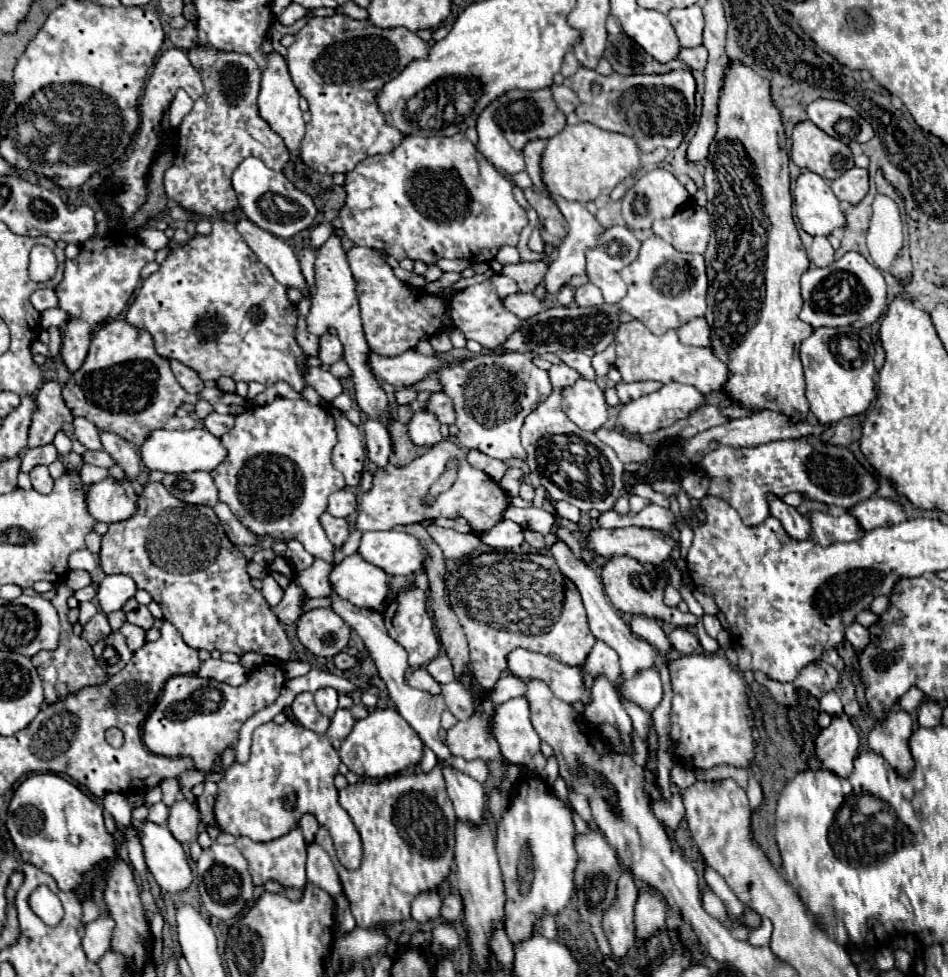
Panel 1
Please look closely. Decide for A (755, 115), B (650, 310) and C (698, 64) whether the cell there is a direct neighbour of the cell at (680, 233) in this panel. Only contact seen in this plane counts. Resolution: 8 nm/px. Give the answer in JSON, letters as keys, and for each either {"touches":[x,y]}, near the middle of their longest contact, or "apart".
{"A":{"touches":[710,228]},"B":{"touches":[675,248]},"C":"apart"}

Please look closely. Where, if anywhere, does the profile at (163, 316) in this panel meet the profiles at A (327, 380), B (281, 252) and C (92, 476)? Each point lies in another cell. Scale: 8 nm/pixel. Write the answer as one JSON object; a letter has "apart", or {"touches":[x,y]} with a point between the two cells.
{"A":{"touches":[304,377]},"B":{"touches":[259,259]},"C":"apart"}

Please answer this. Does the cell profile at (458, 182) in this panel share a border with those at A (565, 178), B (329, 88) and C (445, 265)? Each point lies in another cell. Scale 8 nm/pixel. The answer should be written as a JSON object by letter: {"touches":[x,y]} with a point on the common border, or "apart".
{"A":"apart","B":{"touches":[375,155]},"C":{"touches":[454,258]}}

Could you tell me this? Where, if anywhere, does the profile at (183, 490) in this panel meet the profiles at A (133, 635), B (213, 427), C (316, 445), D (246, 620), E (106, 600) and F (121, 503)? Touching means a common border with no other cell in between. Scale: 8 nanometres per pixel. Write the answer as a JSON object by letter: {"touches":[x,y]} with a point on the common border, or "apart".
{"A":"apart","B":"apart","C":{"touches":[215,485]},"D":{"touches":[181,499]},"E":"apart","F":"apart"}

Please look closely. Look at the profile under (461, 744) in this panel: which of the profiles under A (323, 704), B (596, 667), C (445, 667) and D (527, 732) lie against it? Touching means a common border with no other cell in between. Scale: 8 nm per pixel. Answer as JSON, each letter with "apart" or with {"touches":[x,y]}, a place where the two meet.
{"A":"apart","B":"apart","C":"apart","D":{"touches":[497,742]}}

